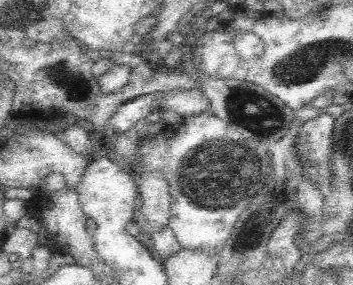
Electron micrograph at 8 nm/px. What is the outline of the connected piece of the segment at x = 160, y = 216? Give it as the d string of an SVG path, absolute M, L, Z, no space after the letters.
M147 173L137 178L138 197L143 204L140 211L145 215L152 234L168 227L170 220L171 196L169 183L158 173Z

